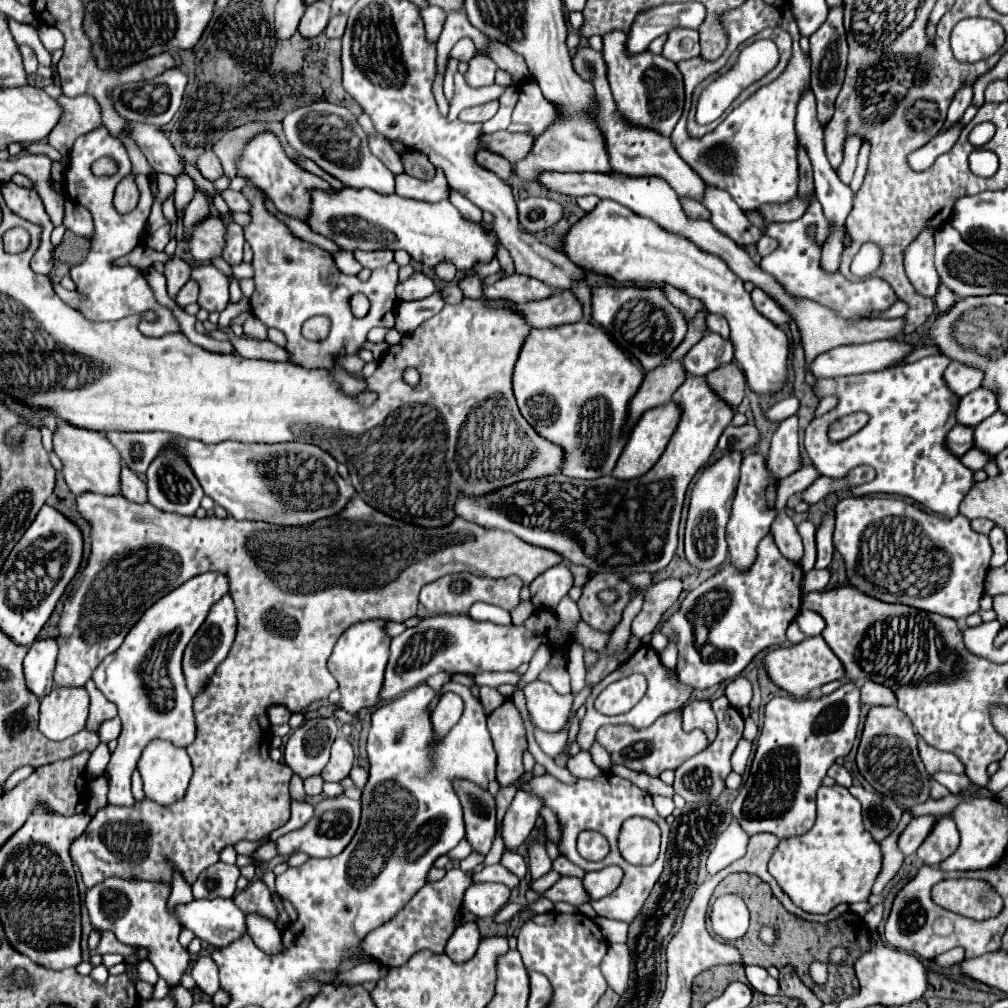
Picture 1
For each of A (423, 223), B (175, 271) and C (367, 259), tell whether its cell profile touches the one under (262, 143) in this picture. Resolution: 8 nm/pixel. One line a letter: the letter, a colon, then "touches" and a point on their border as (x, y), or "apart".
A: touches (311, 200)
B: apart
C: apart

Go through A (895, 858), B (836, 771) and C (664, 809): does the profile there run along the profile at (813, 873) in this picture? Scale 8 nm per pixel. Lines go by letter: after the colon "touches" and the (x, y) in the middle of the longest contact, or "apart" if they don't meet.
A: touches (880, 865)
B: touches (842, 786)
C: apart

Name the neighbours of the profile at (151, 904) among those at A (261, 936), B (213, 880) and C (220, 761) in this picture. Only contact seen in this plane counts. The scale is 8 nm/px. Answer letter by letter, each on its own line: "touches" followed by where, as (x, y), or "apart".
A: apart
B: apart
C: touches (130, 876)

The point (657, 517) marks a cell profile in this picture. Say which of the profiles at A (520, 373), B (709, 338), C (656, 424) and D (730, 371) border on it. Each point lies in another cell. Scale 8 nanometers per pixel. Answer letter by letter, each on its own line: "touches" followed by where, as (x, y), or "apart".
A: touches (581, 478)
B: touches (696, 375)
C: touches (663, 450)
D: touches (719, 394)

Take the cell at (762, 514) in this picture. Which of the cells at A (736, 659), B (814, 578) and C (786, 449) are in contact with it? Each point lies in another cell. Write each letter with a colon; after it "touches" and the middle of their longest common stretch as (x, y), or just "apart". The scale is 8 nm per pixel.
A: touches (753, 562)
B: apart
C: touches (768, 471)

